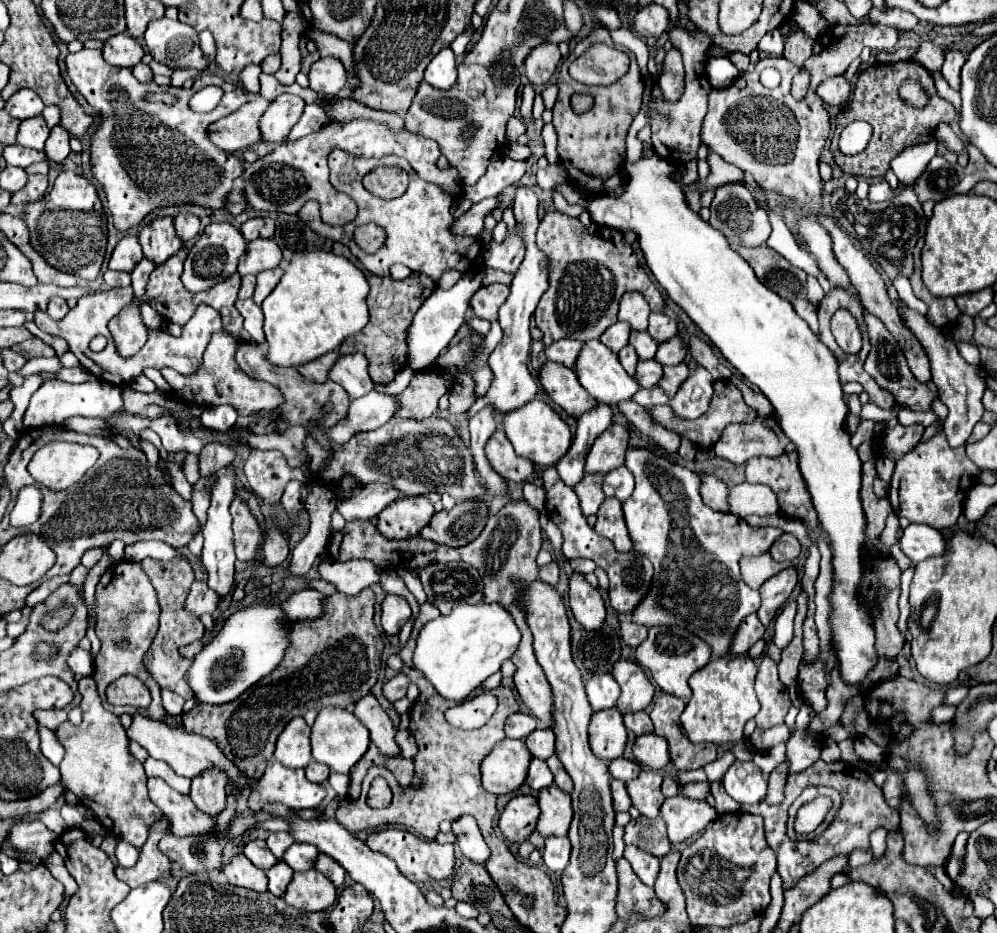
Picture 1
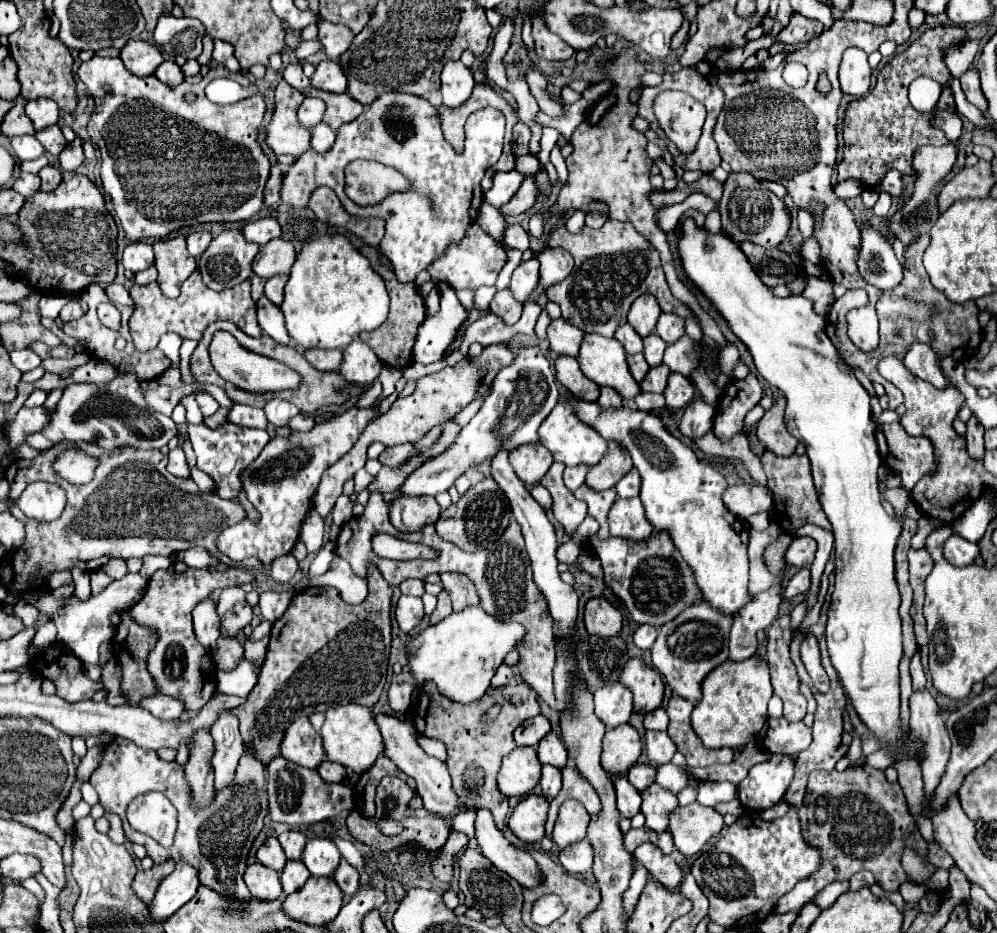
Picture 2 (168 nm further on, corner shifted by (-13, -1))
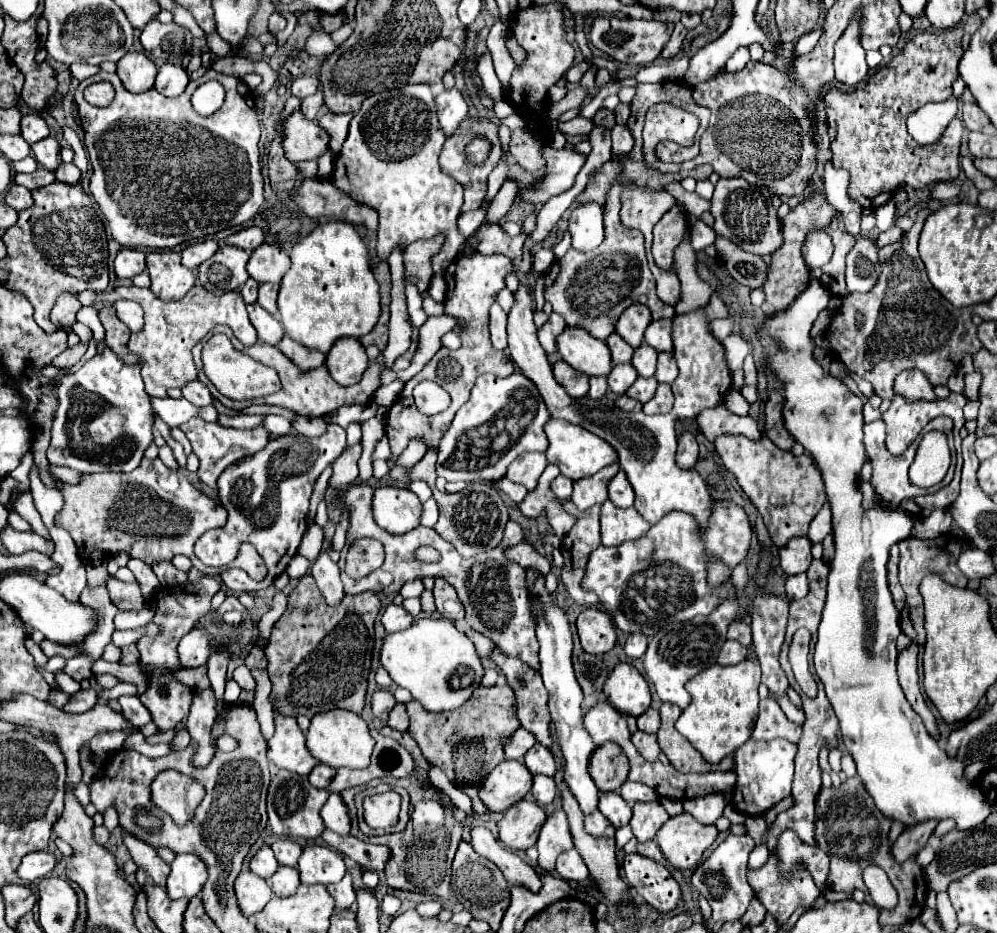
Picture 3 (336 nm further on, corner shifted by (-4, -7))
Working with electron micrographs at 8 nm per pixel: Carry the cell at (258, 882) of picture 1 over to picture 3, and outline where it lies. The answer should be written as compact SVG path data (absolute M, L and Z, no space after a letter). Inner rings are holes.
M241 872L237 876L235 894L237 894L239 908L245 916L257 914L273 898L273 890L271 890L269 882L259 878L253 872Z

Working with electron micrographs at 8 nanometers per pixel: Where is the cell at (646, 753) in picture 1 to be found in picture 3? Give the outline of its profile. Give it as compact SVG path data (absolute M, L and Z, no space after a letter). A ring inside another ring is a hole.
M635 732L631 736L631 742L635 744L635 748L639 750L639 754L647 760L647 762L655 762L659 760L659 754L661 754L661 748L659 748L659 742L657 742L657 736L655 734L645 734L645 732Z

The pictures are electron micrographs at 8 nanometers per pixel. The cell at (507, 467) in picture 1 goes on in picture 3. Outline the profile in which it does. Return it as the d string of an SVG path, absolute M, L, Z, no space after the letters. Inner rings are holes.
M529 452L521 454L521 458L515 458L507 470L507 478L511 482L523 484L527 490L535 490L539 476L543 474L547 466L543 452Z

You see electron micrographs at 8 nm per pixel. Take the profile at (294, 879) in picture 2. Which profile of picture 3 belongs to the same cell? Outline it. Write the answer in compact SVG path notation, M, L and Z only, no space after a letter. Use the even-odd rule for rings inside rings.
M279 866L277 872L271 876L271 888L275 892L275 896L279 898L285 898L285 896L291 896L295 894L295 890L299 888L299 878L297 878L297 870L295 868L285 868L285 866Z

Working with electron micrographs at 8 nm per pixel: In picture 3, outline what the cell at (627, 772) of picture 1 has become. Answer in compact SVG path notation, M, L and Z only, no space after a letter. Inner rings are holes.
M625 782L621 786L621 796L629 802L629 804L635 804L635 802L653 802L657 800L657 792L655 790L649 790L649 786L641 786L639 782Z

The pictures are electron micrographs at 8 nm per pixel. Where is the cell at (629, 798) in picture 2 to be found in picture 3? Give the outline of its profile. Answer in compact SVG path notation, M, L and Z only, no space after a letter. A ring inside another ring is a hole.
M619 792L599 794L599 810L615 828L621 828L631 820L631 806L621 798Z

